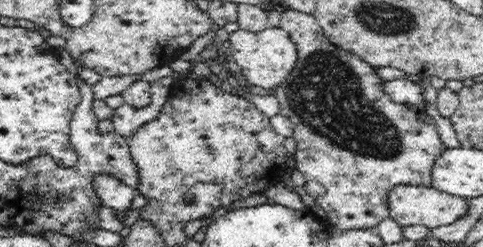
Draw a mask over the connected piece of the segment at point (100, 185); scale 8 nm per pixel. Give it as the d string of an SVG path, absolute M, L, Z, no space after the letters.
M107 175L95 176L94 182L96 192L105 206L112 208L119 214L134 209L132 205L137 191L125 186L125 184L121 184L121 182L117 182L117 180L113 180Z

